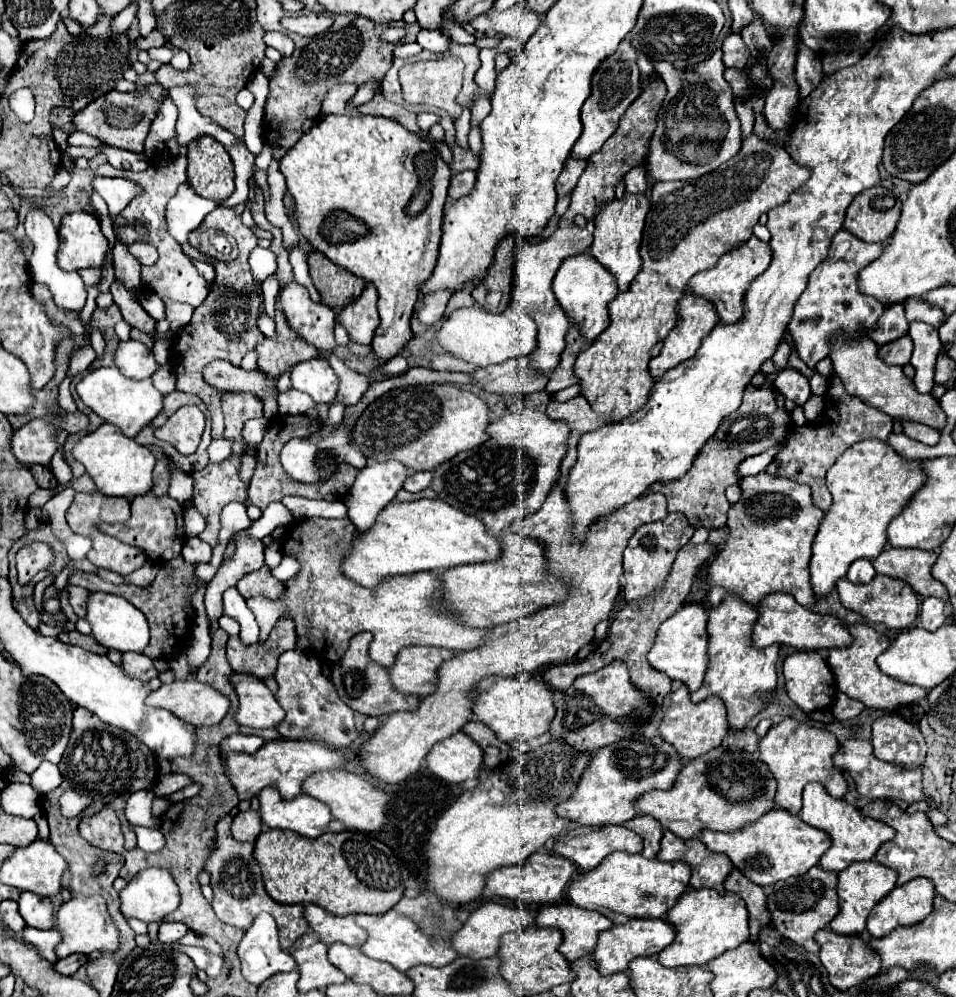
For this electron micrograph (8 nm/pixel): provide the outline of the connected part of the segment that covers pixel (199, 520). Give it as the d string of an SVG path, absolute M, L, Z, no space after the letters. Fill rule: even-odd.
M187 505L183 509L183 529L185 537L197 537L205 529L205 519L195 505Z

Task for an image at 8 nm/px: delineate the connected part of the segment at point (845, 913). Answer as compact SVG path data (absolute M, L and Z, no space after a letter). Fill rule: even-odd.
M857 861L857 863L851 863L845 871L839 873L837 893L839 893L839 907L841 907L841 911L831 921L829 927L835 933L843 933L843 935L863 933L871 909L875 907L877 901L881 901L895 887L895 881L897 881L897 871L891 869L891 867L883 867L877 861Z

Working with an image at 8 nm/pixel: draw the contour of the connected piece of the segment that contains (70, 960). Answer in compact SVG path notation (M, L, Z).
M69 955L65 959L59 959L53 965L53 969L57 969L57 973L61 973L61 975L73 975L85 963L87 963L87 955Z

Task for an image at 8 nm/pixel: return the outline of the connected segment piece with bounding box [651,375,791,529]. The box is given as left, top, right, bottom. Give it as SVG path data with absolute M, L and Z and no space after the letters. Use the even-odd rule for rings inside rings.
M771 375L761 387L747 385L741 407L723 419L715 435L703 445L699 457L693 461L693 467L687 471L687 475L677 481L667 481L663 485L655 483L651 491L663 493L667 497L667 509L681 511L693 527L723 527L731 506L726 498L725 488L739 481L737 465L751 455L759 455L769 447L775 447L779 439L789 433L789 425L791 415L785 409L785 397L773 387Z

